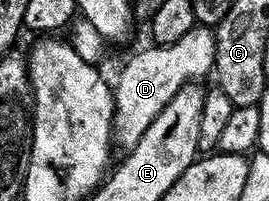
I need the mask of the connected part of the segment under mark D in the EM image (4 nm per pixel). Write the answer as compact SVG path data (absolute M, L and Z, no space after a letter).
M196 27L184 35L184 39L176 39L171 45L151 44L150 49L142 49L135 57L126 61L126 66L118 73L118 82L112 85L114 95L114 128L112 137L125 147L140 143L140 135L152 127L156 115L168 107L172 95L195 79L202 79L214 68L214 29Z

